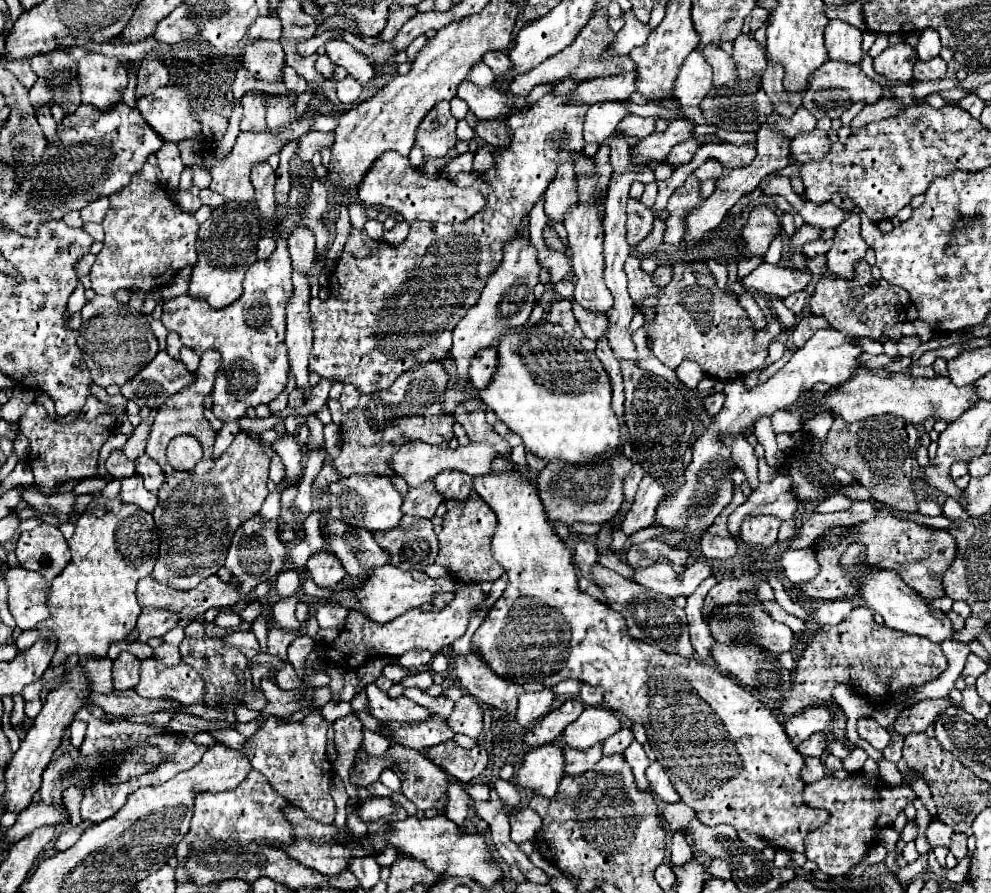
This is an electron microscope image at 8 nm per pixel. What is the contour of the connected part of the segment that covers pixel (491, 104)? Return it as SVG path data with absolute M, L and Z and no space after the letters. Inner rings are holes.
M464 80L458 86L458 98L462 98L470 106L478 120L496 120L500 116L516 112L510 94L500 94L494 86L480 88L470 80Z

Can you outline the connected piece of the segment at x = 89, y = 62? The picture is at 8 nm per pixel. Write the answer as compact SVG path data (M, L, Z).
M90 52L76 64L82 104L92 104L98 110L108 110L122 100L120 90L128 86L128 72L116 56Z

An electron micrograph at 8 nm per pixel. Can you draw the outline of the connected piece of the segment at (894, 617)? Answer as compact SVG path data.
M860 544L850 546L844 552L842 566L850 574L852 580L856 580L860 576L866 578L864 584L860 586L860 596L862 596L862 600L866 600L866 604L870 608L874 608L884 618L884 624L888 628L900 630L900 632L906 632L906 634L916 634L916 636L928 638L934 644L942 644L944 640L954 640L952 622L950 622L950 618L944 612L940 612L940 610L932 608L930 604L926 604L926 600L920 598L908 584L904 584L902 578L894 570L874 570L874 568L862 566L860 564L860 556L862 554L866 554L866 550Z

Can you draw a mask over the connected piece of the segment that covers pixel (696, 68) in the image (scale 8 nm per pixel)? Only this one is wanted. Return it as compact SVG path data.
M694 50L684 60L678 78L672 88L672 96L678 100L682 108L686 106L698 106L706 92L712 86L712 68L700 54L700 50Z

